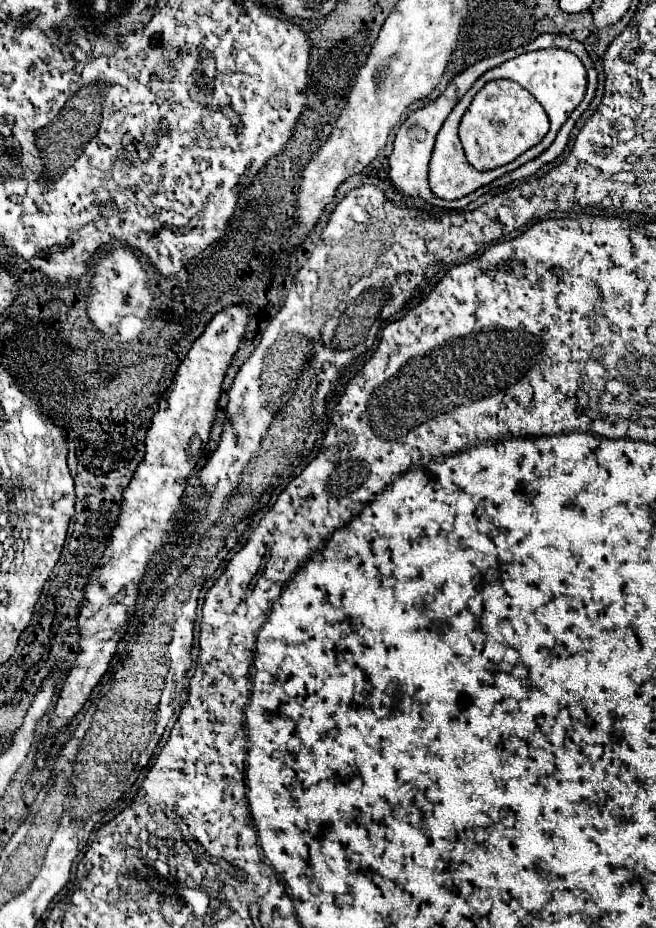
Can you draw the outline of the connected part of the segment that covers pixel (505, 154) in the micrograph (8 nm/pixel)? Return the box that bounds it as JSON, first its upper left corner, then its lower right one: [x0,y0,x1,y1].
[459,82,547,168]

